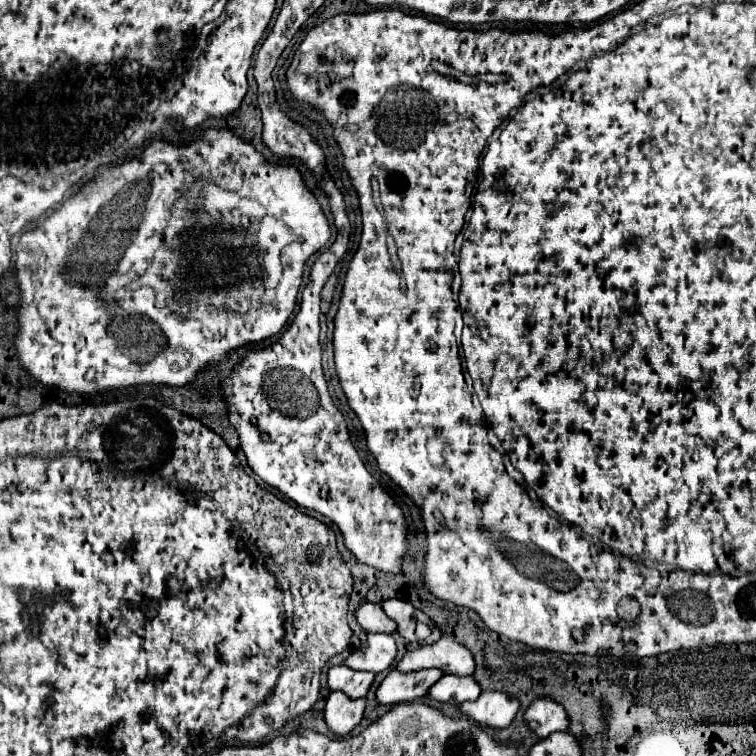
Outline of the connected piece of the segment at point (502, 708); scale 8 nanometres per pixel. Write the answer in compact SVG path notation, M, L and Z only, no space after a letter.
M487 690L481 692L481 696L473 702L463 702L461 712L473 718L481 726L495 726L495 728L507 728L515 714L519 712L521 702L517 698L511 698L505 692Z

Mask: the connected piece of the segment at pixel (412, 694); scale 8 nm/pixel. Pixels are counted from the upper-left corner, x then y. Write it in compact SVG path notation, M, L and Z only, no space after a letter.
M425 668L417 672L391 670L377 690L379 704L399 704L423 698L429 688L443 676L439 668Z

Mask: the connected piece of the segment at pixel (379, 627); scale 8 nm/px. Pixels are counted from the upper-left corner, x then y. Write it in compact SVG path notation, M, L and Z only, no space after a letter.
M365 602L357 608L355 612L357 622L361 624L361 628L365 632L383 632L383 634L393 634L395 632L395 622L383 612L381 604L373 604L373 602Z

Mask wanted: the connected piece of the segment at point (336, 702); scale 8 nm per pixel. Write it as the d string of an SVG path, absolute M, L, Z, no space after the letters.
M331 692L325 706L325 720L333 734L347 736L363 718L365 698L349 698L343 692Z

